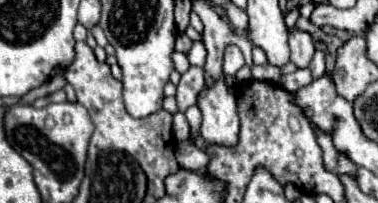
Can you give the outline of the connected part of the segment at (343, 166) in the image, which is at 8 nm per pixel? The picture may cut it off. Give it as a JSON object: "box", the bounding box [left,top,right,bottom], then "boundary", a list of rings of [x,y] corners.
{"box":[337,154,357,178],"boundary":[[[339,154],[337,158],[337,174],[343,176],[343,174],[351,174],[351,178],[357,178],[357,168],[355,162],[351,162],[351,158],[347,158],[347,154]]]}

